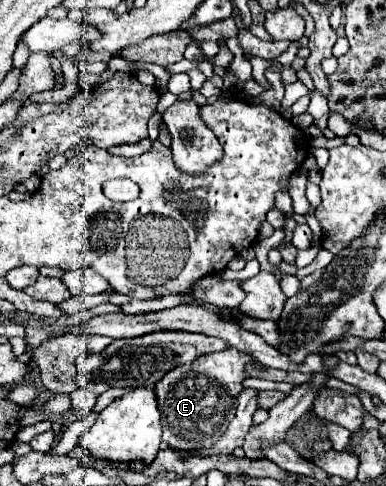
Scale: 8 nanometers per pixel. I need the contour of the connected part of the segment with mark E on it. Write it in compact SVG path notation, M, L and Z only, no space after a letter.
M225 348L221 352L203 354L191 364L183 364L167 372L155 384L155 396L161 410L163 442L177 450L209 448L223 436L223 430L235 416L237 396L243 392L243 380L247 378L245 366L255 358L237 348Z

